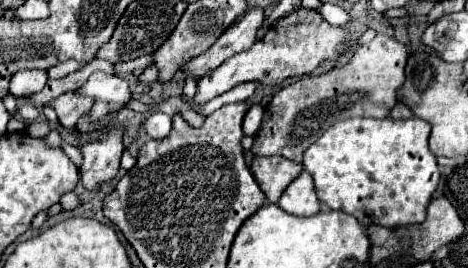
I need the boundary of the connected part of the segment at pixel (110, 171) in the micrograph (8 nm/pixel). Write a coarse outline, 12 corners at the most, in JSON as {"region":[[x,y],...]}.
{"region":[[109,132],[83,148],[81,184],[99,190],[119,172],[123,138]]}

